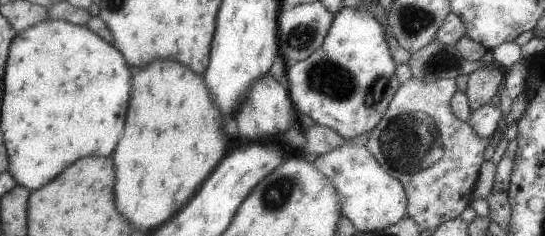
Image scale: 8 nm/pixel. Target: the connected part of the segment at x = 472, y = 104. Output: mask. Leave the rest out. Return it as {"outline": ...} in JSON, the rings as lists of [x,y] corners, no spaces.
{"outline":[[[492,63],[468,74],[465,90],[468,107],[471,113],[479,107],[486,105],[497,94],[502,79],[502,73],[497,65]]]}

